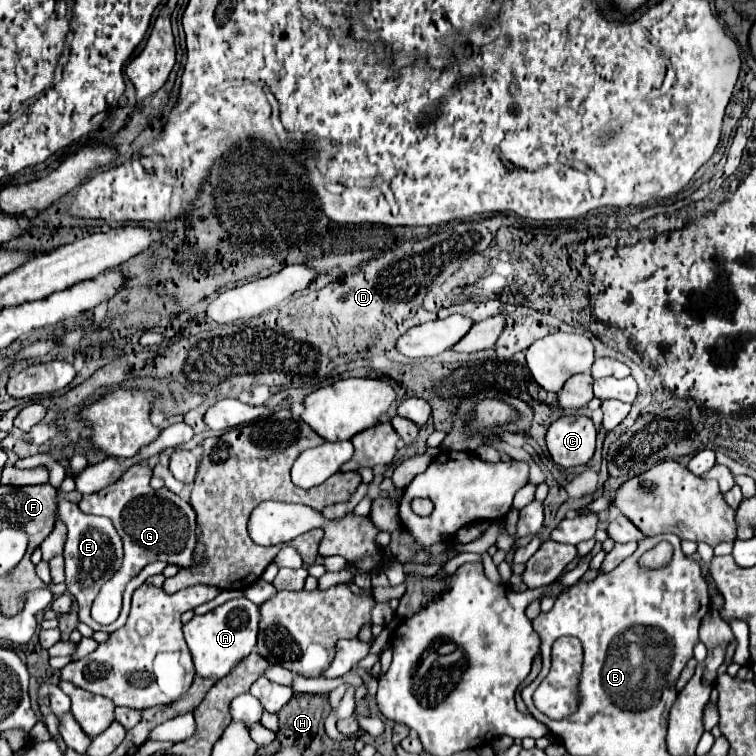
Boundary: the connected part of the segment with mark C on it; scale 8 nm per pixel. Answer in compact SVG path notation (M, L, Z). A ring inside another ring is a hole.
M560 416L546 432L546 444L556 464L570 468L586 464L596 446L596 428L586 416Z

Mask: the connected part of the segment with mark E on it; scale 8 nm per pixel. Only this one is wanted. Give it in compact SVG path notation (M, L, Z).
M58 500L58 512L56 512L64 524L68 526L68 540L66 540L66 546L64 546L64 560L66 560L66 586L68 586L68 592L76 598L80 610L78 610L78 616L80 616L80 622L86 622L88 626L92 626L94 630L106 630L106 632L114 632L118 628L124 626L126 618L128 618L128 612L130 612L130 598L132 598L132 592L134 588L138 588L140 584L146 582L146 578L154 576L154 574L160 574L164 568L166 568L166 562L152 562L152 564L146 564L140 574L128 584L128 588L124 590L124 608L118 616L116 622L108 624L108 626L102 626L98 624L92 616L90 616L90 606L94 602L94 596L98 594L98 590L102 588L102 584L112 578L112 574L120 568L120 562L122 562L122 542L120 542L120 536L116 532L116 528L112 526L112 522L108 522L108 518L104 516L90 516L90 514L84 514L78 504L72 504L68 500Z

